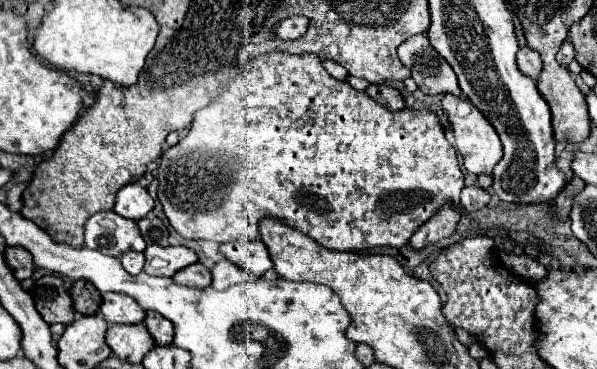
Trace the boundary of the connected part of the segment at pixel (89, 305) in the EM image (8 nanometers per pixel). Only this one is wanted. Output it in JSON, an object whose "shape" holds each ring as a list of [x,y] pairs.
{"shape":[[[78,280],[72,284],[70,288],[70,296],[72,296],[72,302],[74,302],[74,308],[80,312],[80,314],[96,314],[100,310],[100,292],[96,292],[96,288],[86,282],[86,280]]]}

